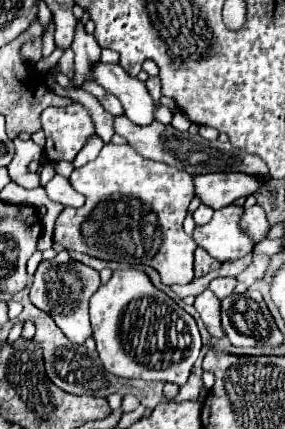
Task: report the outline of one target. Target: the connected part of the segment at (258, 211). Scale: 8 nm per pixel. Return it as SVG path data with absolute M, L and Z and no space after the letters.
M252 205L250 209L246 209L244 219L242 219L242 227L252 235L252 239L258 243L266 237L268 231L268 221L264 215L264 209L260 205Z

